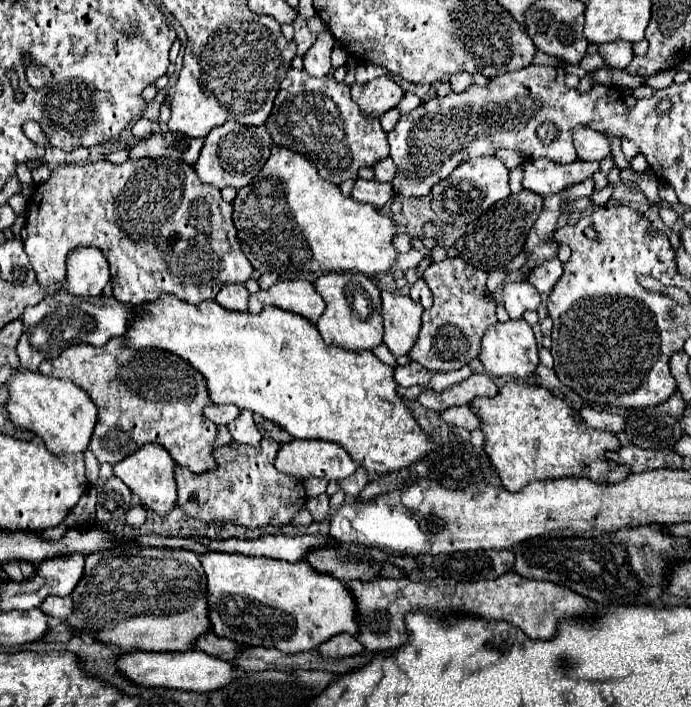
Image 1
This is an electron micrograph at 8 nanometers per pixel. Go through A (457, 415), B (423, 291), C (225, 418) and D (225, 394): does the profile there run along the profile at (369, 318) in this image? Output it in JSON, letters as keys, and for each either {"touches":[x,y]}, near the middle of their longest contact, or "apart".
{"A":"apart","B":"apart","C":"apart","D":{"touches":[338,345]}}

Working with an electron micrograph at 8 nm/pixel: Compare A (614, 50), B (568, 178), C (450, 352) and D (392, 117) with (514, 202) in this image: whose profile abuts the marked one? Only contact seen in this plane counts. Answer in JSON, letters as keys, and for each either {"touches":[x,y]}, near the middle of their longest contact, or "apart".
{"A":"apart","B":{"touches":[534,191]},"C":{"touches":[472,265]},"D":"apart"}

